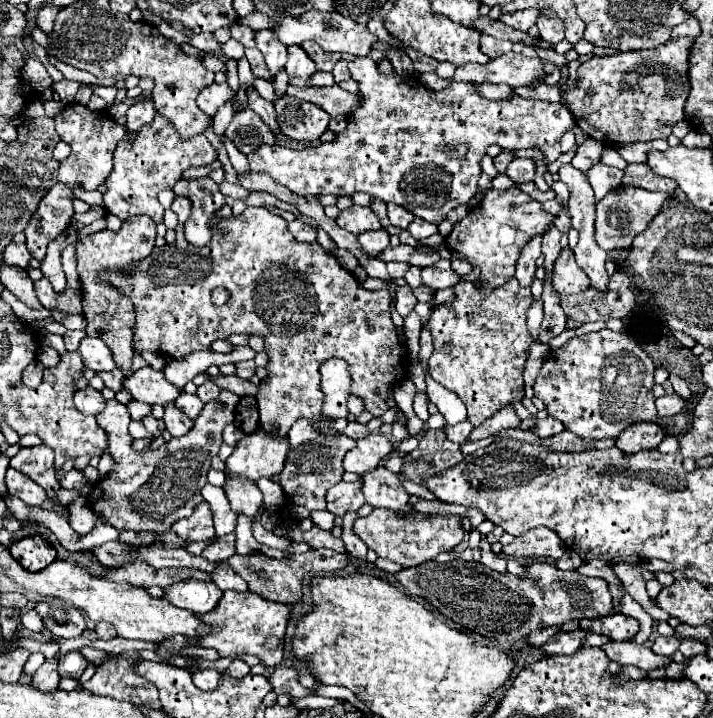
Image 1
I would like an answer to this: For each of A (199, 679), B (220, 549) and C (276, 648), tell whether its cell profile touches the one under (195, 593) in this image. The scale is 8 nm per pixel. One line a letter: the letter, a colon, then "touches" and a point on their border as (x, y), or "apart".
A: apart
B: apart
C: touches (214, 607)

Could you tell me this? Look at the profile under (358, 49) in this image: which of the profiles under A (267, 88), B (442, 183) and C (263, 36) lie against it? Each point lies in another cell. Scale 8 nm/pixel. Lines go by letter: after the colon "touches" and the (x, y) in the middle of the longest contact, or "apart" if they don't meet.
A: apart
B: touches (361, 57)
C: touches (279, 38)

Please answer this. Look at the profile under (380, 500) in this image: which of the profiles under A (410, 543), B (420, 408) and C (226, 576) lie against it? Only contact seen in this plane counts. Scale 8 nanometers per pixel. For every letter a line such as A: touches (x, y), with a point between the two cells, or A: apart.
A: touches (394, 512)
B: apart
C: apart

